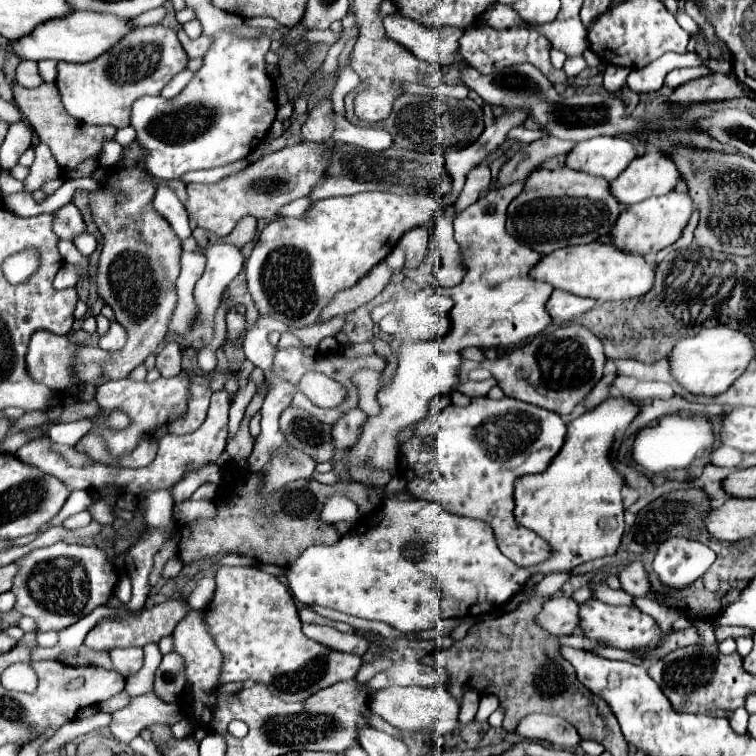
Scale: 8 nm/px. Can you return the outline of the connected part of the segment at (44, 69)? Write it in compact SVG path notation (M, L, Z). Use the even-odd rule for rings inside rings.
M40 61L40 75L46 83L54 83L56 81L56 61Z

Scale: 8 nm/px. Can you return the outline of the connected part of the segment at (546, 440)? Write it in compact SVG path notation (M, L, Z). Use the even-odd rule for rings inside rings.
M476 397L468 407L448 405L436 417L430 417L424 423L420 423L416 437L404 443L400 449L398 475L406 481L408 491L416 499L428 499L438 503L448 513L456 513L462 517L472 517L488 523L494 529L500 551L516 565L528 567L548 559L550 549L542 537L522 527L514 519L514 483L524 475L544 473L552 463L552 459L556 457L556 453L560 453L564 445L564 437L566 437L566 423L562 421L560 415L548 409L540 409L536 405L528 405L522 401L512 401L508 397L500 401L492 401L488 397ZM428 435L435 437L432 447L426 447L424 443L424 437Z

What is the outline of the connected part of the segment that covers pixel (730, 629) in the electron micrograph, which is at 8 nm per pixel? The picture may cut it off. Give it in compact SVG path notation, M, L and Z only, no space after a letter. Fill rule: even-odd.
M720 626L715 631L715 637L718 641L724 641L729 637L738 638L741 636L753 636L755 631L751 628L739 626Z

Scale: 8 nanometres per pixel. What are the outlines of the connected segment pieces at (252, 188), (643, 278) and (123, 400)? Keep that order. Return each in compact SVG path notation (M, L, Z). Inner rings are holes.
M298 143L292 147L284 147L282 151L276 151L238 175L226 177L218 183L206 185L206 183L190 183L188 185L188 213L196 219L198 227L208 229L220 237L226 237L236 221L240 217L252 215L256 219L274 219L278 211L288 205L290 201L308 195L324 177L328 171L332 159L332 147L330 143Z
M588 243L576 247L556 249L544 255L532 271L532 277L548 281L554 289L562 289L580 297L592 297L596 301L624 301L644 297L654 287L656 263L644 255L622 251L614 243Z
M170 377L170 379L156 379L154 383L146 381L132 381L132 379L120 379L120 381L108 381L106 385L100 385L96 391L96 401L100 405L100 413L96 417L108 415L112 409L122 409L130 419L132 425L122 431L108 431L108 429L92 429L92 433L98 433L108 443L110 453L124 455L130 453L136 447L136 441L152 435L152 427L158 423L168 423L172 417L180 417L184 413L184 405L188 399L188 379Z

